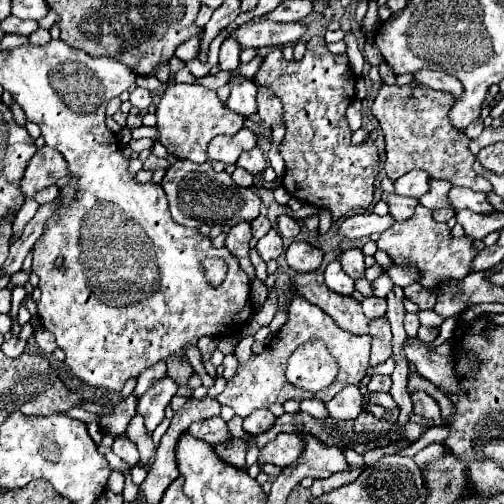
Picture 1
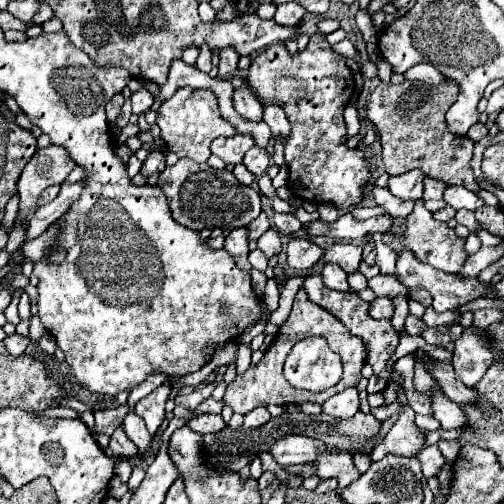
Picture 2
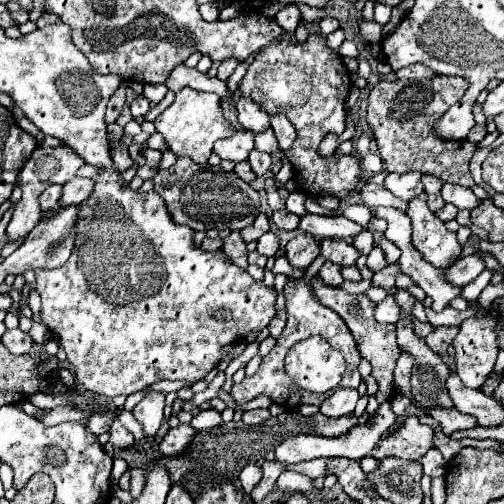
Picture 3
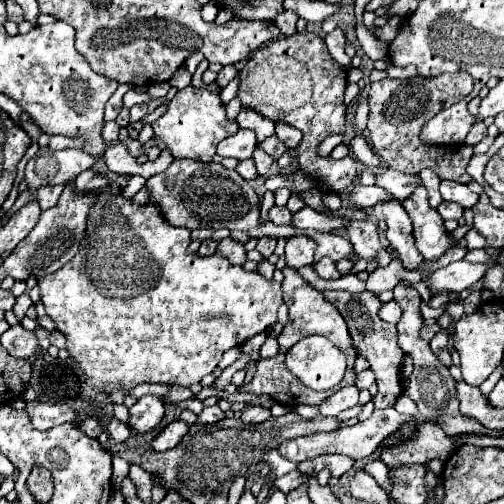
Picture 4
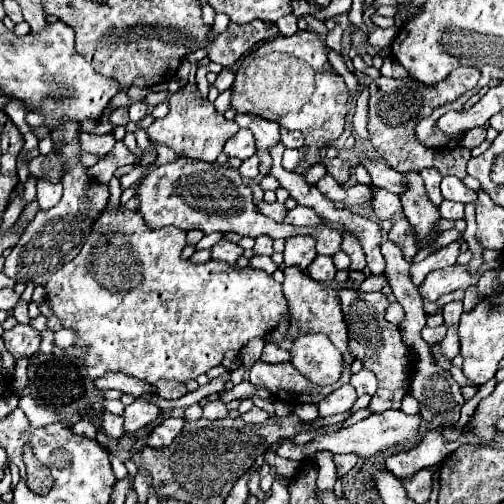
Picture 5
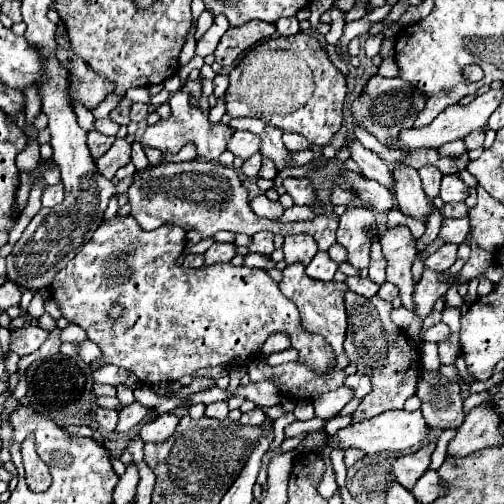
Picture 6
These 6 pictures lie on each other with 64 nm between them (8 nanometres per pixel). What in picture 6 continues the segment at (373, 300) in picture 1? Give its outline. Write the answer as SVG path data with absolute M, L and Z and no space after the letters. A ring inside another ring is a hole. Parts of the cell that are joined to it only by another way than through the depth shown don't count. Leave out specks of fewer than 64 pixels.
M398 308L398 310L392 310L392 322L398 326L398 328L402 328L402 330L408 330L410 328L410 324L412 324L412 320L414 320L414 312L412 310L408 310L408 308Z

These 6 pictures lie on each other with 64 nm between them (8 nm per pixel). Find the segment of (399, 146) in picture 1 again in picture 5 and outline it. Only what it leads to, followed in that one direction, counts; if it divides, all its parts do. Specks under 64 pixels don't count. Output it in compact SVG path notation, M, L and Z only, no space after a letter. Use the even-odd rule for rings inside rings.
M460 66L456 68L444 82L438 86L424 86L412 78L376 78L370 84L370 100L368 100L368 132L374 148L380 150L384 160L398 172L420 172L422 168L436 168L442 176L466 176L466 164L470 160L470 150L464 146L450 148L430 148L422 146L416 140L416 122L424 116L428 116L434 108L438 108L444 102L456 100L466 90L474 88L480 80L480 70L476 66Z

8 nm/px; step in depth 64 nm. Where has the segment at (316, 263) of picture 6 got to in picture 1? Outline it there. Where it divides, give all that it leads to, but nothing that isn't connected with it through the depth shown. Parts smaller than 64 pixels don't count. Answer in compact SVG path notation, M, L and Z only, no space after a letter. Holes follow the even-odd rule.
M330 262L324 270L324 282L330 290L340 292L344 296L354 292L354 280L342 270L342 266L338 262Z

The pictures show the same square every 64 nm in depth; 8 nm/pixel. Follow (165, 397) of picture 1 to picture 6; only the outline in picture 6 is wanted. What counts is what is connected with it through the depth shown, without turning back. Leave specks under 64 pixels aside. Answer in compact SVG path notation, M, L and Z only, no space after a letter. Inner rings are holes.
M132 402L130 406L124 406L120 410L120 418L118 418L118 426L116 426L116 432L128 432L130 428L138 426L148 414L148 408L144 408L142 404L138 402Z

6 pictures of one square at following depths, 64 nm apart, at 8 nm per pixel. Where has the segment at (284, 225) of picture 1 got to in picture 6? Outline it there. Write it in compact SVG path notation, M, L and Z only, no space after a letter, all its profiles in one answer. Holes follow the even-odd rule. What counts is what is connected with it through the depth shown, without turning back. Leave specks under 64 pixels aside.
M258 194L256 198L250 200L250 208L256 216L262 216L262 218L270 218L270 220L278 220L284 212L284 208L280 206L280 202L272 202L268 200L264 194Z

